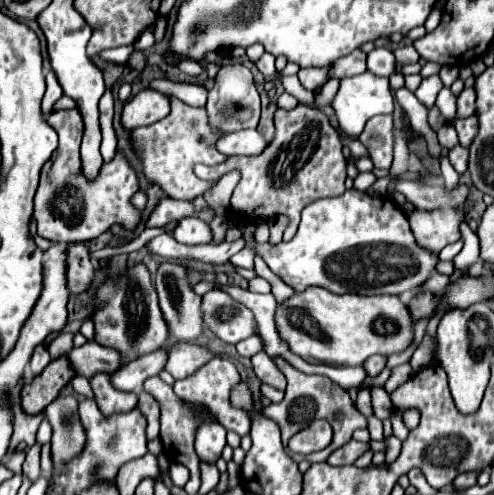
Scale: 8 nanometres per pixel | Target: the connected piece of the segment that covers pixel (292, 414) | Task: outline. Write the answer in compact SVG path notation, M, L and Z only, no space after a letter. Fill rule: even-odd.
M275 358L275 362L277 362L277 366L281 368L281 372L283 372L285 378L287 378L285 398L283 398L283 402L279 402L279 404L271 404L271 406L263 408L261 414L267 416L269 420L273 420L273 422L281 428L281 436L283 436L285 450L287 450L287 454L289 454L295 462L301 462L301 460L325 462L327 456L329 456L335 448L339 448L339 446L343 446L345 442L351 440L351 434L353 434L357 428L365 428L367 420L365 420L365 416L353 406L353 400L349 398L347 390L343 390L339 384L333 384L333 380L327 380L327 376L309 376L309 374L303 374L303 372L295 370L291 364L279 360L279 358ZM315 418L327 420L327 422L331 424L331 428L333 428L333 440L331 440L331 444L329 444L327 448L323 448L323 450L319 450L319 452L313 452L313 454L307 454L307 456L291 452L291 450L287 448L287 442L289 442L289 438L291 438L293 434L299 432L299 422L301 422L301 426L305 426L305 424L313 422Z

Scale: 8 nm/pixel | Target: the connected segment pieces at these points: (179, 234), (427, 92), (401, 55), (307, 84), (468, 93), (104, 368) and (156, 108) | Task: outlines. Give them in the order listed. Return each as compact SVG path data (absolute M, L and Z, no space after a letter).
M189 216L177 222L173 230L173 238L181 244L209 244L211 230L209 230L209 224L205 224L201 218Z
M435 74L435 76L429 76L421 82L421 86L415 90L415 96L419 98L421 104L425 104L427 108L431 108L435 104L435 98L437 98L437 92L443 88L441 84L441 78Z
M411 44L411 46L395 48L393 52L396 62L400 64L413 64L413 62L417 62L417 60L419 60L419 54L417 54L417 50L413 48L413 44Z
M331 64L327 66L321 66L321 68L301 68L299 70L299 82L305 90L309 92L315 92L315 88L321 88L327 80L329 80L329 70L331 70Z
M465 88L457 98L457 118L467 118L475 112L475 90Z
M93 342L73 348L67 354L67 360L75 376L85 376L85 378L91 378L97 372L115 372L121 364L119 352L111 348L103 348Z
M141 90L133 98L129 98L121 112L121 124L127 130L135 130L139 126L155 124L165 118L169 112L167 96L155 90Z

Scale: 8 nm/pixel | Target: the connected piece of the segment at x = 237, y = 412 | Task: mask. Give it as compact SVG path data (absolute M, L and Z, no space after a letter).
M215 356L213 360L209 360L207 364L203 364L197 372L193 372L191 376L183 378L183 380L177 380L173 384L173 390L179 398L183 400L189 400L189 402L199 402L199 404L205 404L207 408L211 408L211 412L217 416L219 424L223 424L227 430L233 430L237 432L239 436L245 436L251 428L251 418L249 414L243 410L243 408L237 408L231 404L231 390L235 386L241 384L241 376L237 372L237 368L231 364L231 360L227 358L219 358Z

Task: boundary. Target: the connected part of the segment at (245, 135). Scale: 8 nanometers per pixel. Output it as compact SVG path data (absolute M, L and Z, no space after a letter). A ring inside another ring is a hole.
M240 130L221 138L216 144L219 152L231 154L261 154L269 142L257 130Z

